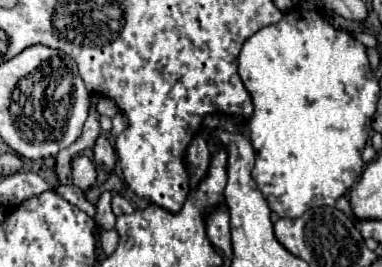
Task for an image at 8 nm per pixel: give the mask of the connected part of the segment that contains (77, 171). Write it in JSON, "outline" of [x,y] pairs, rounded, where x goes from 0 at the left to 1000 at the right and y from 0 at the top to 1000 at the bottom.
{"outline":[[[194,592],[186,607],[191,689],[217,715],[243,697],[254,674],[254,625],[236,592]]]}

